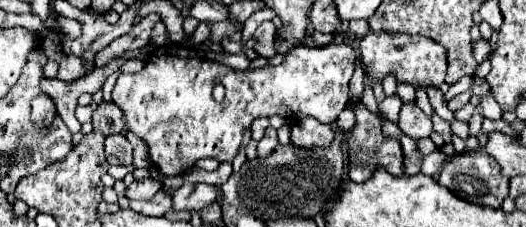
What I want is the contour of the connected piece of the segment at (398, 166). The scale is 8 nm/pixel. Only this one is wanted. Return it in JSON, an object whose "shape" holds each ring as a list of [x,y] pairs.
{"shape":[[[356,103],[356,125],[352,127],[352,133],[348,137],[348,147],[350,147],[350,179],[354,183],[368,181],[374,175],[376,167],[384,167],[396,177],[404,175],[404,151],[400,141],[384,137],[378,117],[374,117],[362,103]]]}

